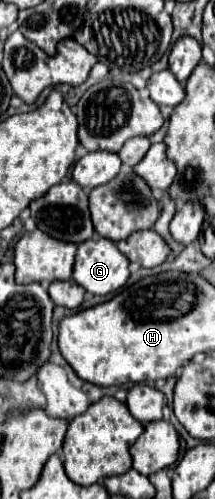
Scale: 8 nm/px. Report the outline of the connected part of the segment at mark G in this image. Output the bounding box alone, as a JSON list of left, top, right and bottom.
[72,237,130,295]

